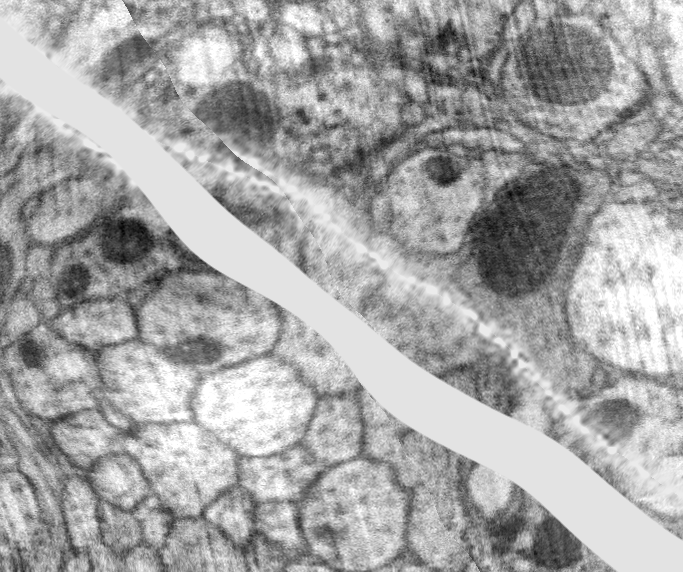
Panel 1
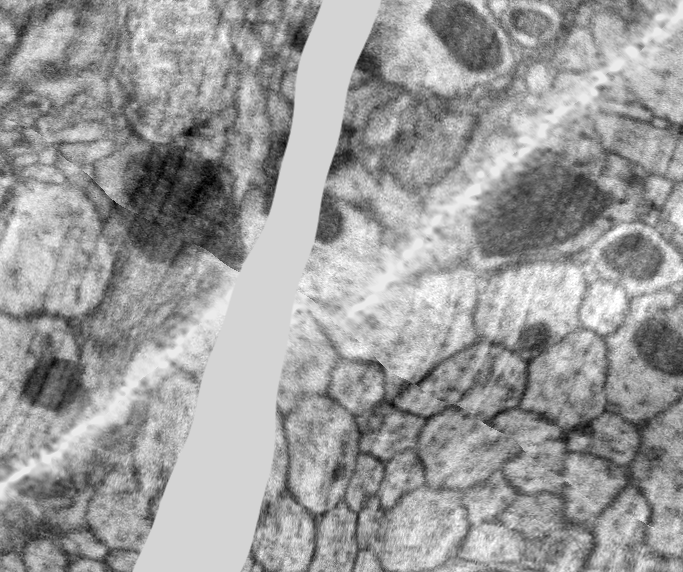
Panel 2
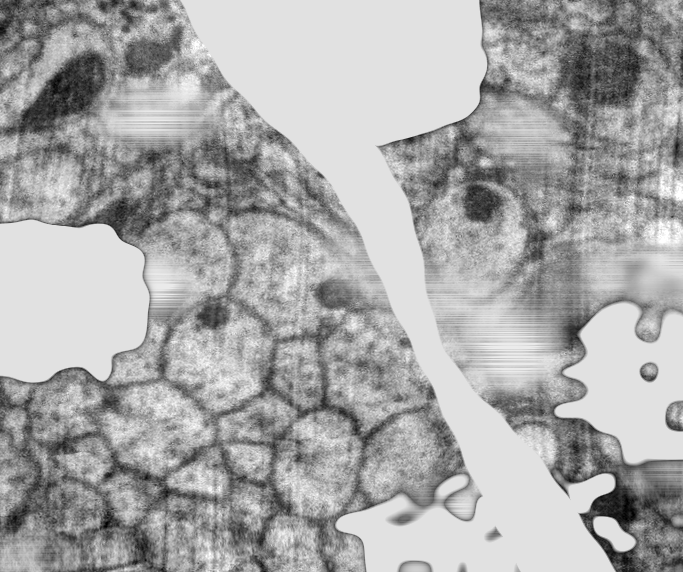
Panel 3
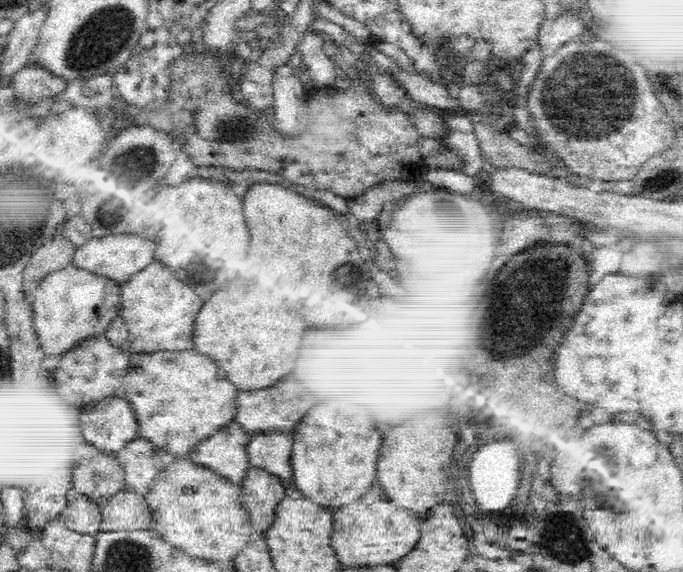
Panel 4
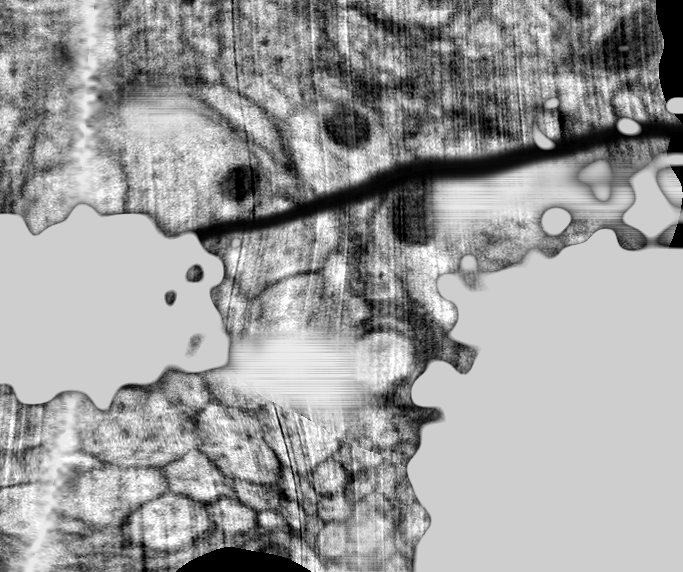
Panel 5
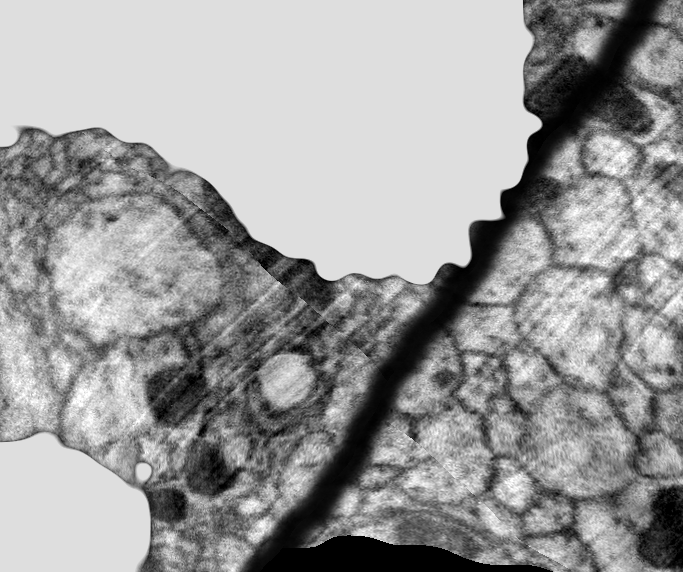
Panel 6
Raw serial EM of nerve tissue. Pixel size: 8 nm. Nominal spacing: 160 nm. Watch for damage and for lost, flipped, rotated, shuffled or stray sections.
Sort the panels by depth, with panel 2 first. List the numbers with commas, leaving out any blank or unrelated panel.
2, 6, 1, 4, 3, 5

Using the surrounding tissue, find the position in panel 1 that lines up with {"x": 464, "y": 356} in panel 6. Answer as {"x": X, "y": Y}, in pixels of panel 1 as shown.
{"x": 299, "y": 510}

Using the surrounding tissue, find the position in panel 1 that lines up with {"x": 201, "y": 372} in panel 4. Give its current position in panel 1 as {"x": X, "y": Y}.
{"x": 200, "y": 439}

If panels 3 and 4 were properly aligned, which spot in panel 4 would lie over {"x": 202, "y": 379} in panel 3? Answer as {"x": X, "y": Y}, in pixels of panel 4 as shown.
{"x": 230, "y": 352}

